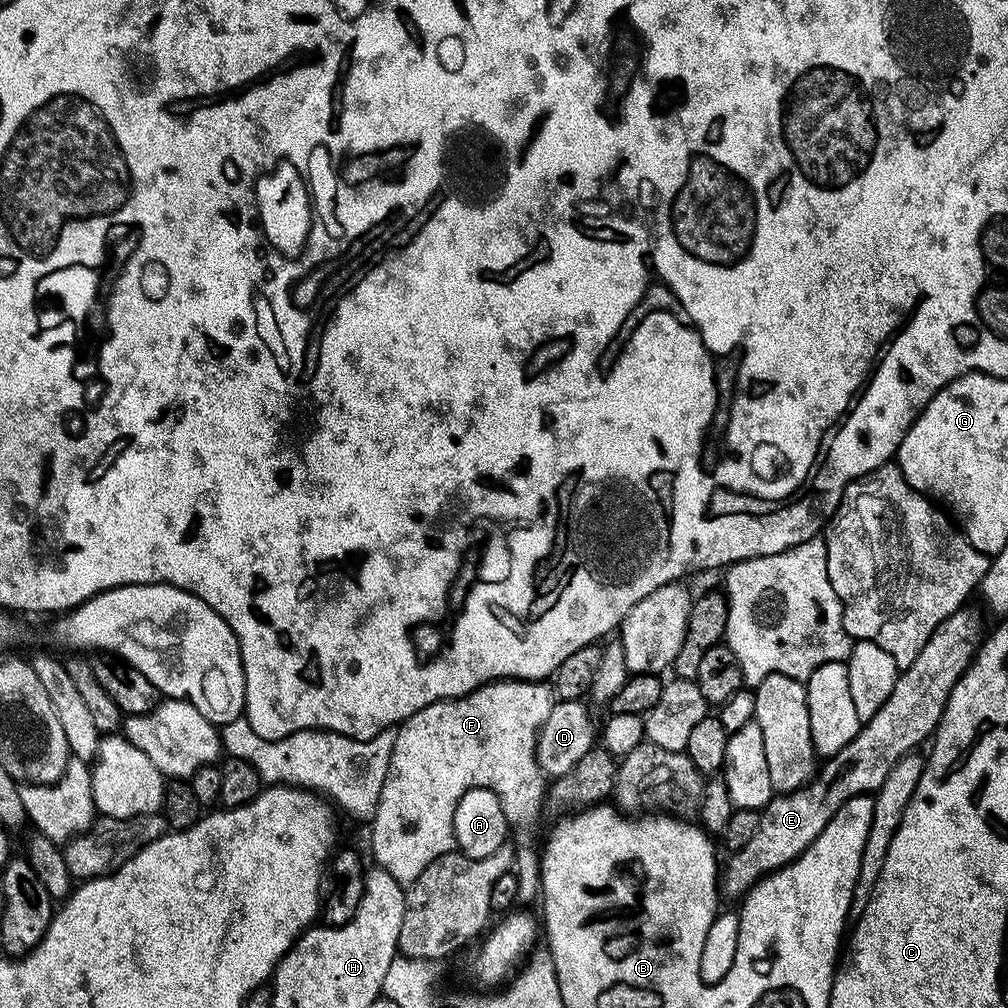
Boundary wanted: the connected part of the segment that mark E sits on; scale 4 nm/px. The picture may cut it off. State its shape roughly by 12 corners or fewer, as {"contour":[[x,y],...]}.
{"contour":[[972,606],[937,626],[857,736],[773,795],[723,861],[739,901],[935,733],[980,651]]}

